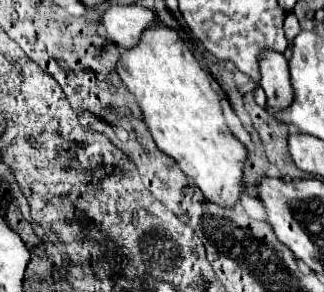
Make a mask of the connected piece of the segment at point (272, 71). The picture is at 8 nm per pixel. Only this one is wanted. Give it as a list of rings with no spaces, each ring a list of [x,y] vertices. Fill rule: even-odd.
[[[265,50],[263,54],[259,54],[259,72],[259,84],[267,94],[269,106],[275,106],[275,110],[285,108],[293,98],[285,56],[275,50]]]

